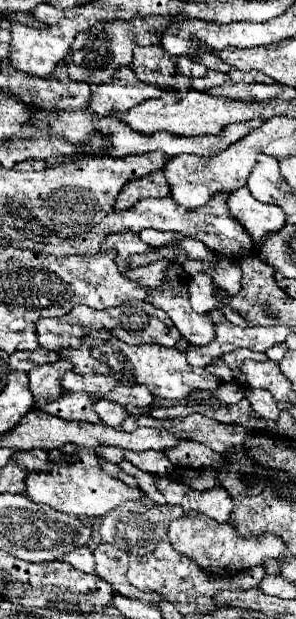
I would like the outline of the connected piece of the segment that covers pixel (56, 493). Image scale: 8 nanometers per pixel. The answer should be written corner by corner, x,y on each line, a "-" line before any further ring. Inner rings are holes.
67,442
59,450
49,450
49,472
29,472
25,478
25,496
33,500
35,504
43,504
49,508
55,508
59,512
67,512
73,516
105,516
109,510
117,508
117,504
125,500
143,500
145,504
153,506
153,502
139,490
139,488
129,488
121,480
111,478
103,472
99,466
99,458
93,448
79,448
77,444

